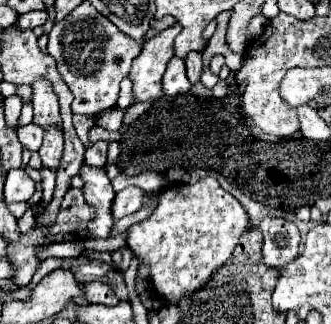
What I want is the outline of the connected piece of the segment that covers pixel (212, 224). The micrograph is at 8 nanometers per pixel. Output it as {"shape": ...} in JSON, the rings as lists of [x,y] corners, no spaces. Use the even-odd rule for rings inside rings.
{"shape":[[[201,178],[197,184],[171,184],[161,194],[161,210],[155,210],[145,222],[129,228],[129,248],[137,254],[139,260],[145,260],[151,268],[151,282],[161,300],[175,304],[179,298],[193,294],[213,276],[213,270],[223,266],[235,246],[239,236],[249,228],[245,208],[221,188],[215,178]]]}

